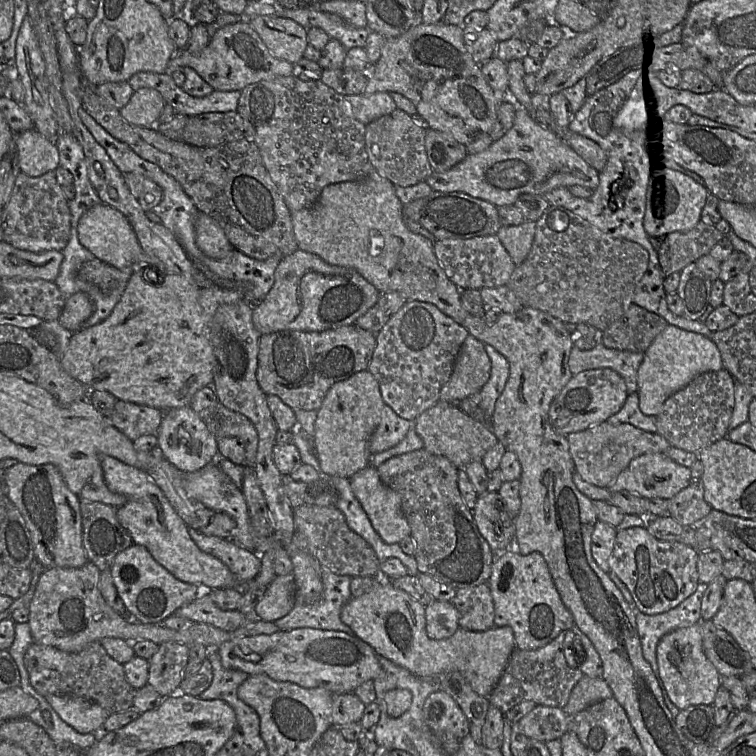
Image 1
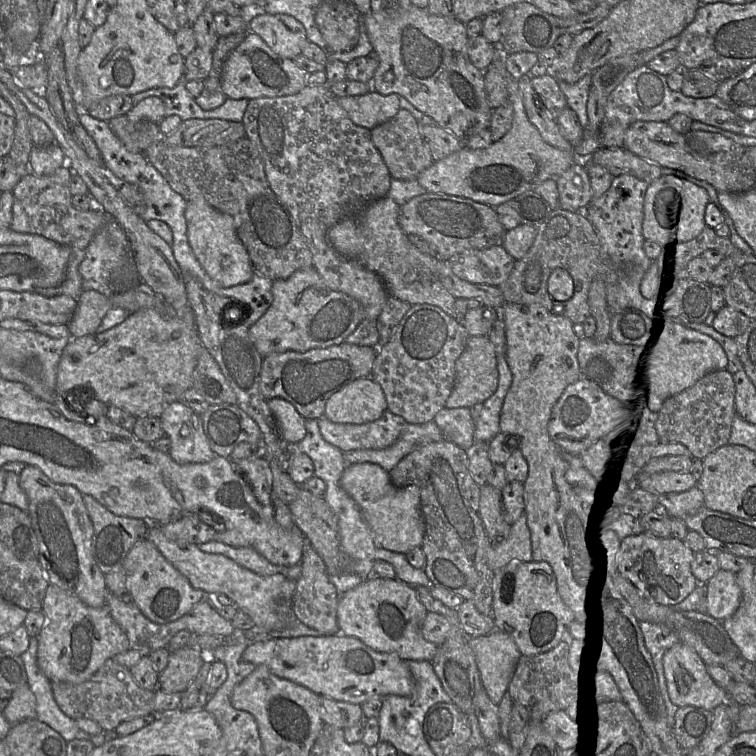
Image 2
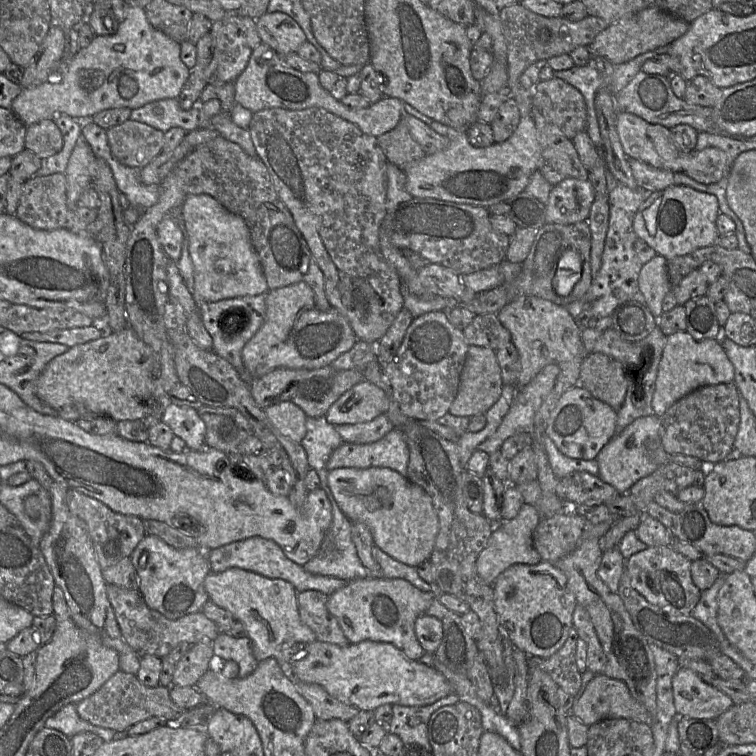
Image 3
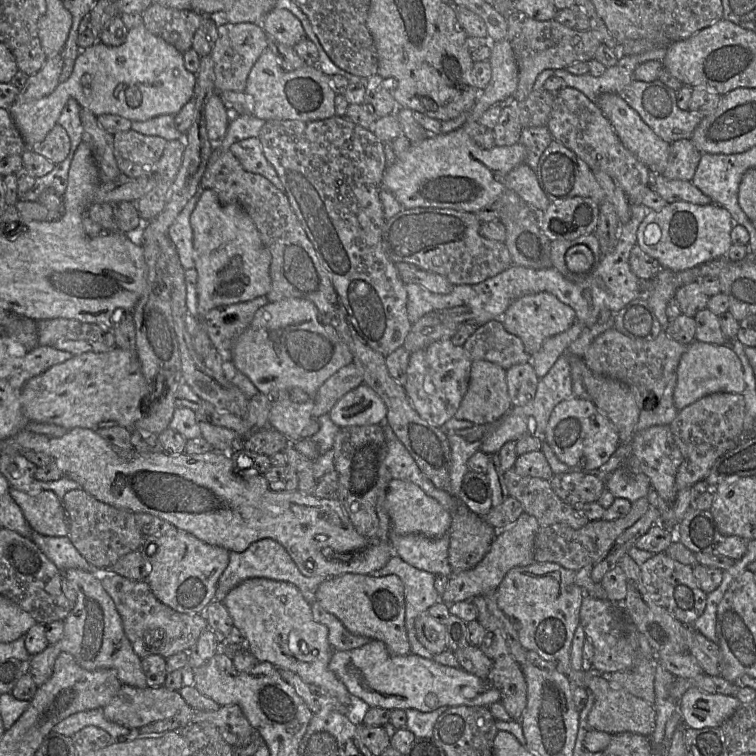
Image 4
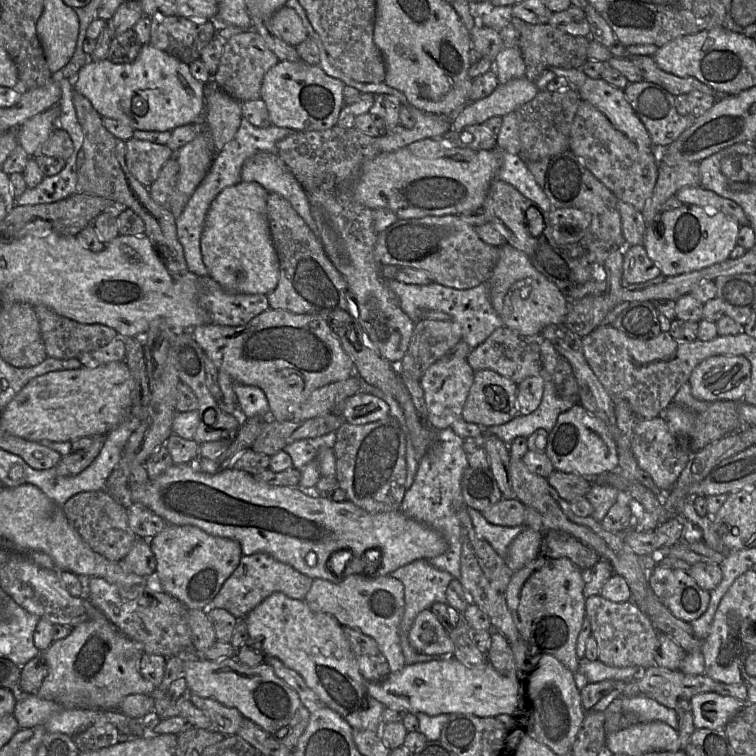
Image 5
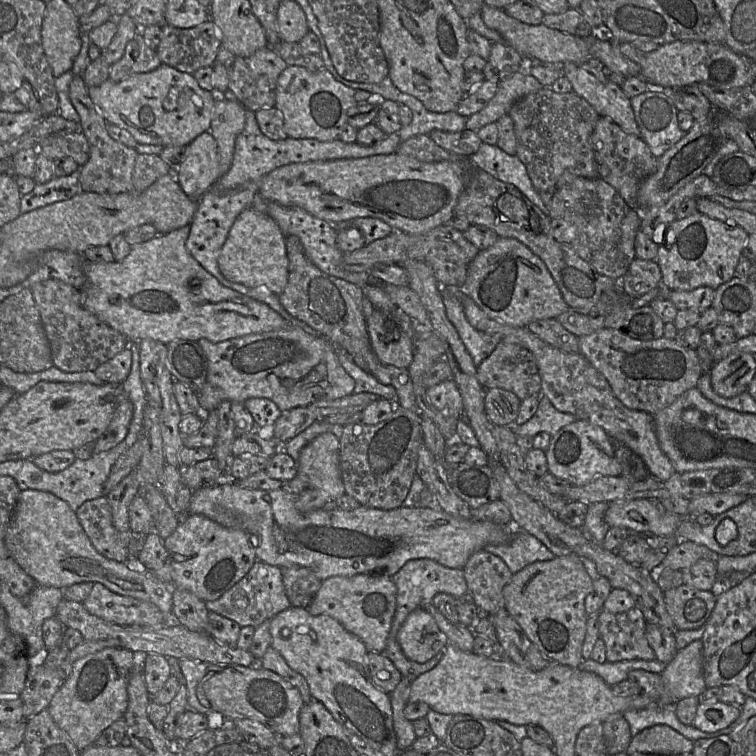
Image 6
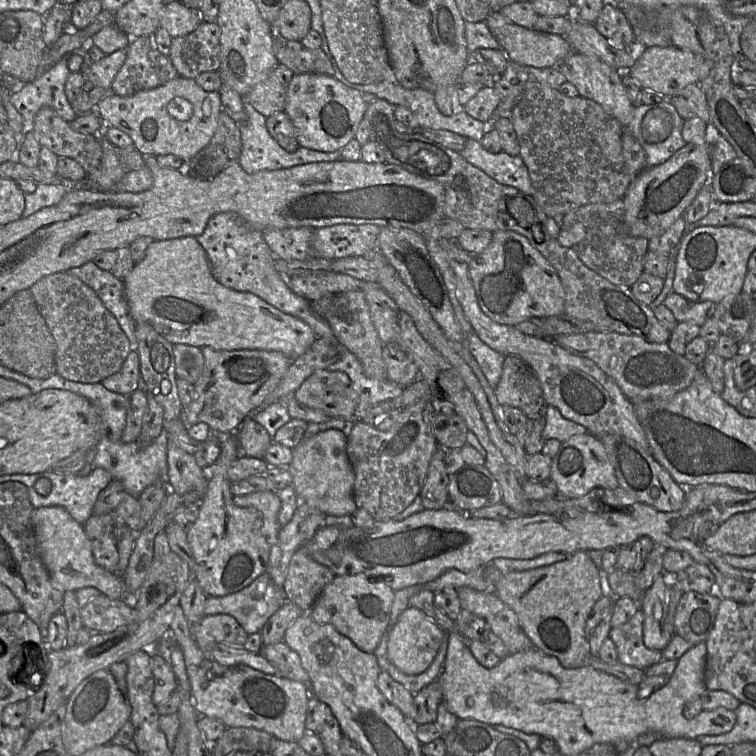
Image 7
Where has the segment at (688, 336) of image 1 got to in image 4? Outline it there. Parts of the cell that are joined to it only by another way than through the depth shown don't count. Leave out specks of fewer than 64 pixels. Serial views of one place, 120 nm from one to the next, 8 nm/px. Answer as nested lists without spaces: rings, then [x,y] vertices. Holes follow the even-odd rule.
[[[694,340],[687,345],[676,374],[673,400],[678,410],[709,394],[718,392],[742,394],[745,389],[741,360],[729,344],[715,345]]]

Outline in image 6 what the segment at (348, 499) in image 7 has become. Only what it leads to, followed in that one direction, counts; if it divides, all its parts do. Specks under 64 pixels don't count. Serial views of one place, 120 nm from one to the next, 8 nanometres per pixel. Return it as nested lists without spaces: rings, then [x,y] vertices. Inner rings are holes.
[[[324,433],[312,440],[300,453],[298,474],[306,476],[309,488],[325,491],[332,501],[345,493],[340,472],[339,439]]]

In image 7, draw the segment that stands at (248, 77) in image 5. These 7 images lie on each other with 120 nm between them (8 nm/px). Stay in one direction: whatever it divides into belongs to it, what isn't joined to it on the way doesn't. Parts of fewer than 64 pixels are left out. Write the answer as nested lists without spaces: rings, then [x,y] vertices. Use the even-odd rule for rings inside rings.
[[[279,63],[269,77],[242,96],[257,112],[265,117],[284,112],[287,90],[295,73]]]

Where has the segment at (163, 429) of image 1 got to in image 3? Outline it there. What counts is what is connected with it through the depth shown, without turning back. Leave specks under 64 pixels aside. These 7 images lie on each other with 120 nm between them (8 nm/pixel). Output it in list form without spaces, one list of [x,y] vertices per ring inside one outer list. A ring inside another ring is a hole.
[[[171,402],[163,412],[162,421],[172,429],[175,436],[185,441],[188,450],[200,451],[206,448],[206,425],[197,410]]]

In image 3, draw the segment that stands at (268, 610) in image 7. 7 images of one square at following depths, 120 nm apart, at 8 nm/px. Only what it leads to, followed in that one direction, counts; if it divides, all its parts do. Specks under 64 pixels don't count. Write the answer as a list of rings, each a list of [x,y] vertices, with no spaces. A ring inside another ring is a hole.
[[[260,536],[249,537],[214,549],[204,549],[204,551],[207,554],[211,571],[213,572],[222,572],[231,567],[238,567],[265,577],[287,580],[295,587],[297,592],[317,590],[330,595],[347,584],[344,579],[307,572],[303,566],[288,559],[282,548],[275,541]]]

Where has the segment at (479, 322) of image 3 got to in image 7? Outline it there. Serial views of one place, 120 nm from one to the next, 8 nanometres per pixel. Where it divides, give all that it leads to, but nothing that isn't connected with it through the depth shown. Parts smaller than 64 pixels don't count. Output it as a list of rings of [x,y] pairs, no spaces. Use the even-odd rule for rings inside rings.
[[[504,357],[502,375],[494,390],[501,405],[521,409],[528,419],[543,416],[547,404],[541,383],[520,357]]]

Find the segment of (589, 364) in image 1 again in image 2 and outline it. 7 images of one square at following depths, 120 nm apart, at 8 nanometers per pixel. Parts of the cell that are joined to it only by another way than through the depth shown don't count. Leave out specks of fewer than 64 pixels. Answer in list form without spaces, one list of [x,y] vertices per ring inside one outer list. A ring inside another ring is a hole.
[[[583,336],[579,339],[577,359],[581,371],[585,370],[590,360],[596,357],[603,358],[609,363],[612,374],[600,386],[606,394],[617,399],[626,409],[640,403],[640,379],[650,350],[650,340],[644,340],[639,344],[618,344],[611,338],[598,342]]]

